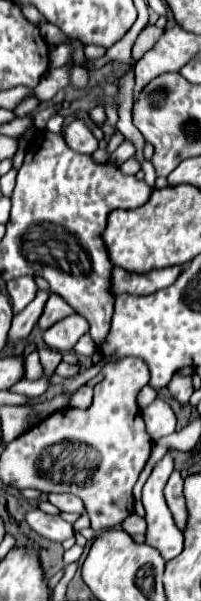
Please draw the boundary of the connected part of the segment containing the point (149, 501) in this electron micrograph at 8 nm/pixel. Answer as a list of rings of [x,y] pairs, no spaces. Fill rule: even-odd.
[[[168,451],[156,463],[142,491],[142,503],[146,509],[146,521],[148,521],[146,543],[156,547],[160,555],[164,557],[164,561],[174,559],[182,551],[182,531],[174,525],[174,519],[170,515],[170,509],[162,493],[172,471],[174,471],[174,457],[172,457],[172,451]]]

